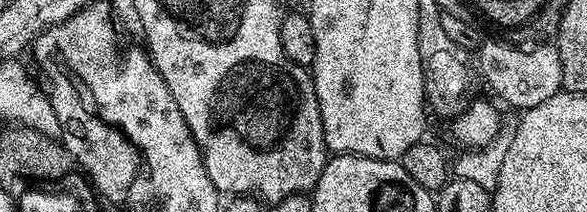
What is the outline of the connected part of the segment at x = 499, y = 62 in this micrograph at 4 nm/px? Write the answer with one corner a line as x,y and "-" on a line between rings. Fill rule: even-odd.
486,39
476,50
477,72
486,73
486,85
495,93
493,96
503,106
511,105
518,109
517,111
540,107
544,99
552,99
552,95
563,90
562,68
557,48
550,43
534,43
530,47
531,49
517,49
506,41

